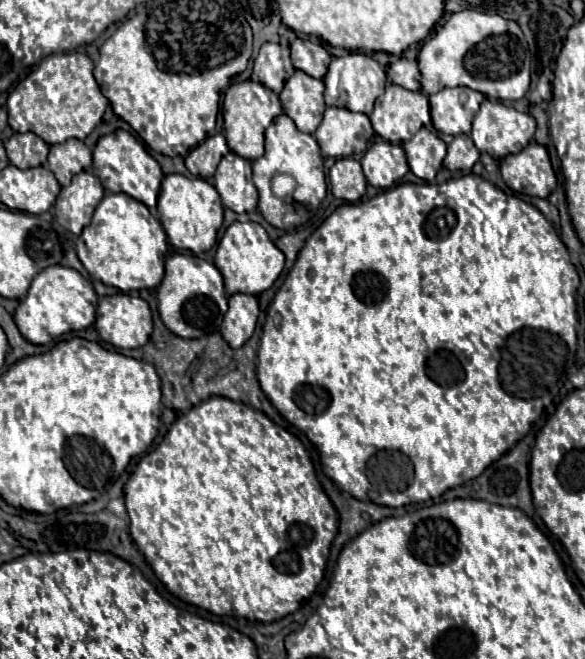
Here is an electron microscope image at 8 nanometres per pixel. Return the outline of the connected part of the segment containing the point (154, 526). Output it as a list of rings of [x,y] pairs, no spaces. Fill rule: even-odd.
[[[209,397],[201,405],[181,413],[177,421],[171,425],[171,429],[167,431],[161,445],[139,461],[135,473],[129,477],[125,485],[124,494],[129,521],[131,521],[129,523],[131,539],[135,541],[139,551],[143,551],[155,575],[175,597],[183,599],[185,603],[207,609],[215,615],[231,615],[231,617],[243,617],[249,621],[271,623],[271,621],[283,619],[285,615],[295,613],[301,607],[301,603],[313,595],[319,581],[323,579],[329,547],[333,537],[337,535],[337,511],[329,501],[329,497],[325,495],[325,491],[321,489],[312,458],[303,443],[295,435],[277,427],[271,419],[265,417],[265,413],[225,397]]]

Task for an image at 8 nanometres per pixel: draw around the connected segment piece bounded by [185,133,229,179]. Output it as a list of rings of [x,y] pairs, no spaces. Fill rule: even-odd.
[[[211,135],[207,137],[203,143],[199,143],[195,149],[191,149],[191,153],[187,155],[185,159],[185,165],[187,169],[197,175],[197,177],[203,177],[203,179],[211,179],[219,161],[229,153],[229,147],[227,147],[227,141],[223,135]],[[189,159],[197,159],[201,163],[189,163]]]

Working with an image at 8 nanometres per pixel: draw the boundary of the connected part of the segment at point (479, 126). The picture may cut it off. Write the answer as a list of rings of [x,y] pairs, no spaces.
[[[485,99],[481,103],[481,109],[477,111],[475,119],[473,119],[473,129],[471,129],[471,139],[475,141],[475,147],[479,151],[489,153],[493,159],[501,159],[505,155],[517,153],[523,147],[527,147],[527,143],[531,141],[535,133],[535,119],[527,113],[515,111],[513,107],[507,107],[499,101],[489,101]]]

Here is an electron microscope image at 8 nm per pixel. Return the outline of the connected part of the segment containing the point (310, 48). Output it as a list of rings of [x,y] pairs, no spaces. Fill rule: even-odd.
[[[297,39],[290,46],[290,55],[293,65],[297,69],[305,71],[307,75],[311,75],[315,79],[323,79],[323,75],[327,73],[329,61],[331,61],[329,53],[321,45],[315,45],[315,43],[303,41],[303,39]]]

